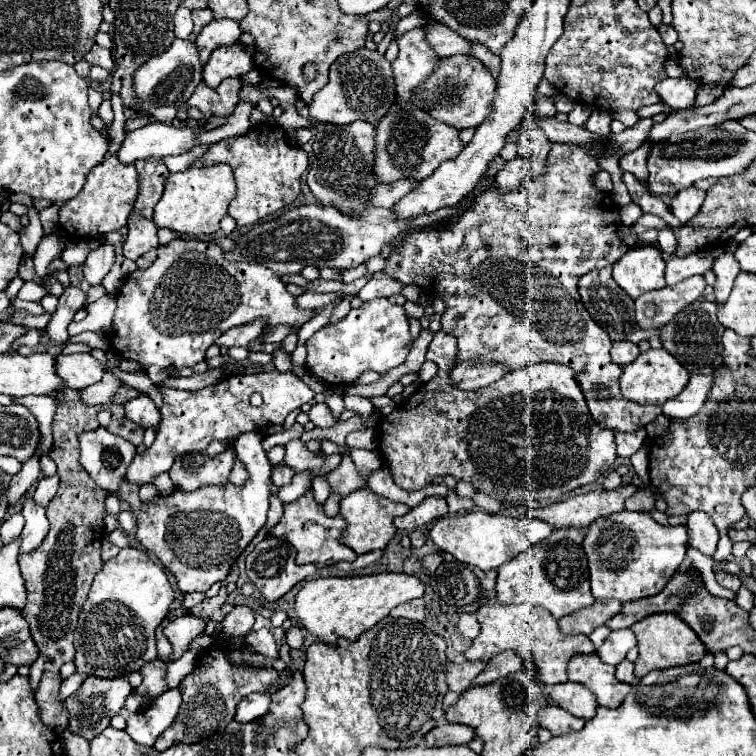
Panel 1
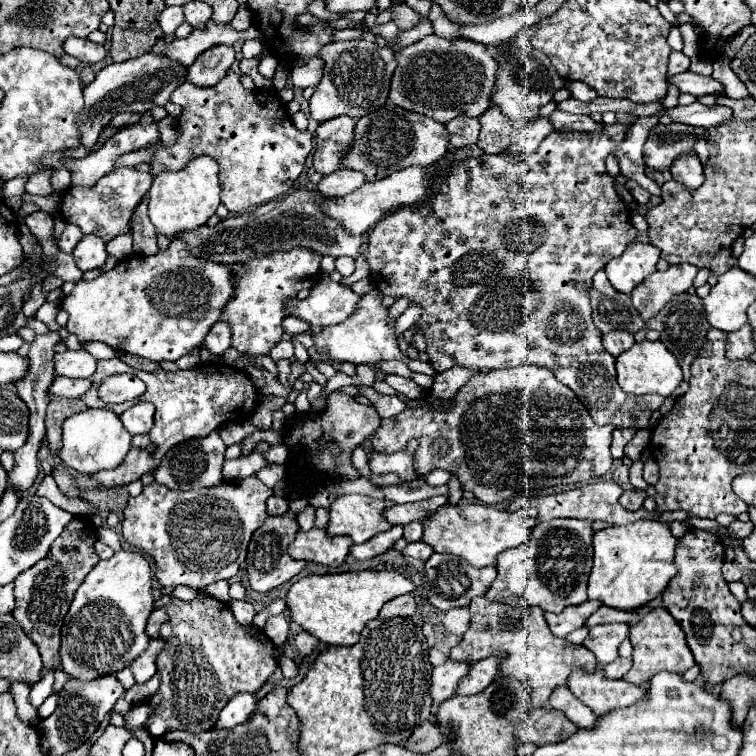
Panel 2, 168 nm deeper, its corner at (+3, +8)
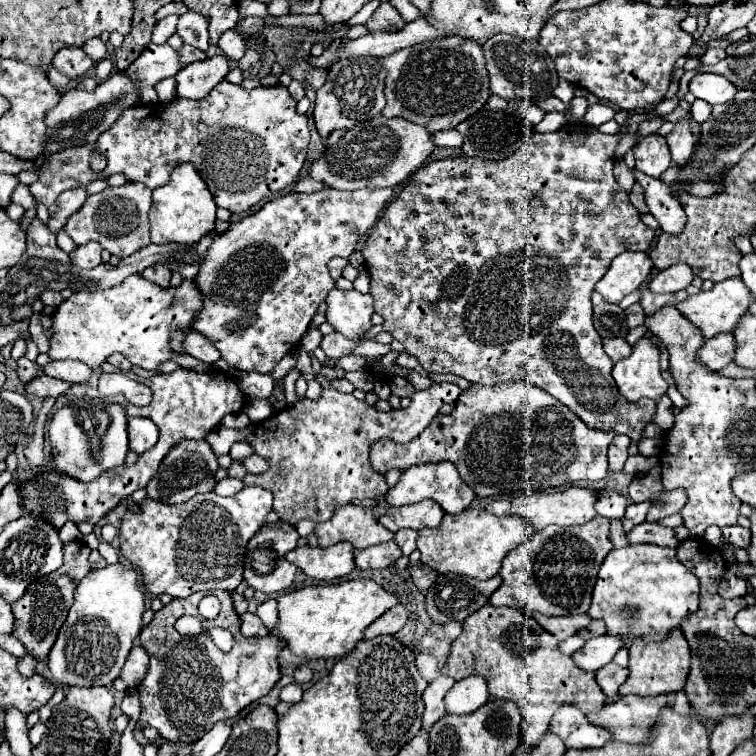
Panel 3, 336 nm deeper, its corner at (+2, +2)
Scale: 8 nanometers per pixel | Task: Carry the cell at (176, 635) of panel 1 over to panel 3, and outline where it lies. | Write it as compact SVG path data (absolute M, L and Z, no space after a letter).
M134 646L132 654L128 656L128 662L124 664L120 678L128 684L130 690L136 690L142 684L142 678L148 672L148 666L150 666L150 656L146 654L146 650L142 646Z

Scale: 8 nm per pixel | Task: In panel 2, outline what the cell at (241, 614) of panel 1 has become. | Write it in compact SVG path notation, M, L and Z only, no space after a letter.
M231 600L229 608L231 608L231 612L233 612L233 616L235 616L235 620L239 624L243 624L243 626L251 626L253 624L253 616L255 616L253 604L249 604L245 600Z

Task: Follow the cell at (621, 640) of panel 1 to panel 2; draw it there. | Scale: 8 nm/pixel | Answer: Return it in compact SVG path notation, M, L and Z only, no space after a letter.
M627 624L593 626L589 630L589 636L583 640L583 646L597 656L599 666L605 666L619 656L617 648L625 638L629 638L629 626Z

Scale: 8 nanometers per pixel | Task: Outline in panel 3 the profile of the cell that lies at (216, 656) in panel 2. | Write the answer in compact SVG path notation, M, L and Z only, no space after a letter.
M216 590L216 598L222 602L222 610L216 620L204 620L204 630L222 626L234 634L234 646L230 652L222 652L204 632L196 636L180 636L174 622L184 616L198 616L200 594L188 598L176 598L158 610L148 626L140 634L142 648L150 654L150 668L142 680L138 692L142 700L142 716L138 728L156 728L166 740L196 742L216 722L234 718L242 708L266 696L280 680L278 656L282 652L282 640L274 634L264 638L244 638L240 634L240 618L236 618L230 592Z

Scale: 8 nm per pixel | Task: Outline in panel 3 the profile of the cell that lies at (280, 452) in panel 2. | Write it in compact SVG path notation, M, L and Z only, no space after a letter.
M252 454L252 456L244 458L244 468L246 468L248 472L252 472L252 474L258 474L258 472L268 470L268 460L260 458L258 454Z

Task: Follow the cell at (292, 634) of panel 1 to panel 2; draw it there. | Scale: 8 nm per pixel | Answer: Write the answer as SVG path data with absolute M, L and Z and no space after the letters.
M301 632L301 634L295 636L295 646L297 646L297 650L299 650L301 656L313 654L315 648L317 648L317 644L319 644L319 642L317 642L311 634L307 634L307 632Z

